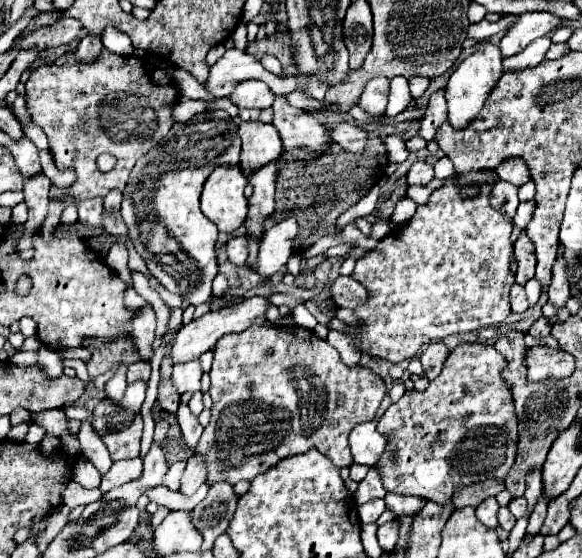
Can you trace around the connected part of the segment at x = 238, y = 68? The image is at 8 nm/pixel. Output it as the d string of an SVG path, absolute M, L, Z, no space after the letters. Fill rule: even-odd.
M228 49L214 67L210 67L210 77L206 81L206 89L214 97L228 97L232 93L232 87L236 87L242 81L248 79L260 79L272 87L280 87L282 77L272 75L264 65L250 53Z

